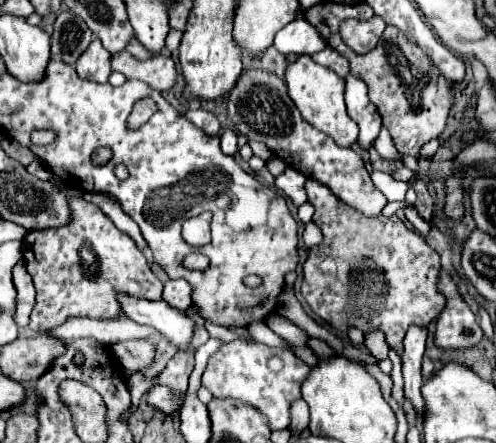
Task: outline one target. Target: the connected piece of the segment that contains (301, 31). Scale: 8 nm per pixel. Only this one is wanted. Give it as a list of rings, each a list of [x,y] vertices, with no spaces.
[[[297,18],[289,22],[277,36],[275,36],[275,46],[281,50],[283,44],[283,54],[285,56],[301,56],[301,54],[315,54],[323,50],[327,44],[317,32],[315,26],[311,26],[305,18]]]

